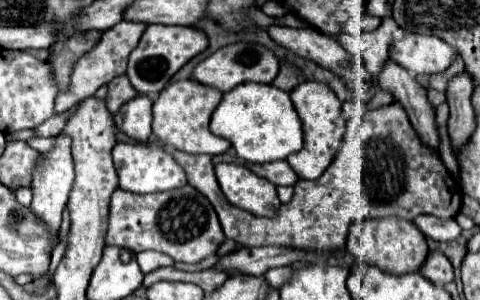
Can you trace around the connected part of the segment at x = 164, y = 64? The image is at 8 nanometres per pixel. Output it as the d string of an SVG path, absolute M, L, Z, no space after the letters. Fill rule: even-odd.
M164 24L146 26L138 46L130 54L126 76L130 78L130 84L136 88L138 94L160 92L188 60L192 60L206 48L208 48L206 34L190 26L164 26Z

